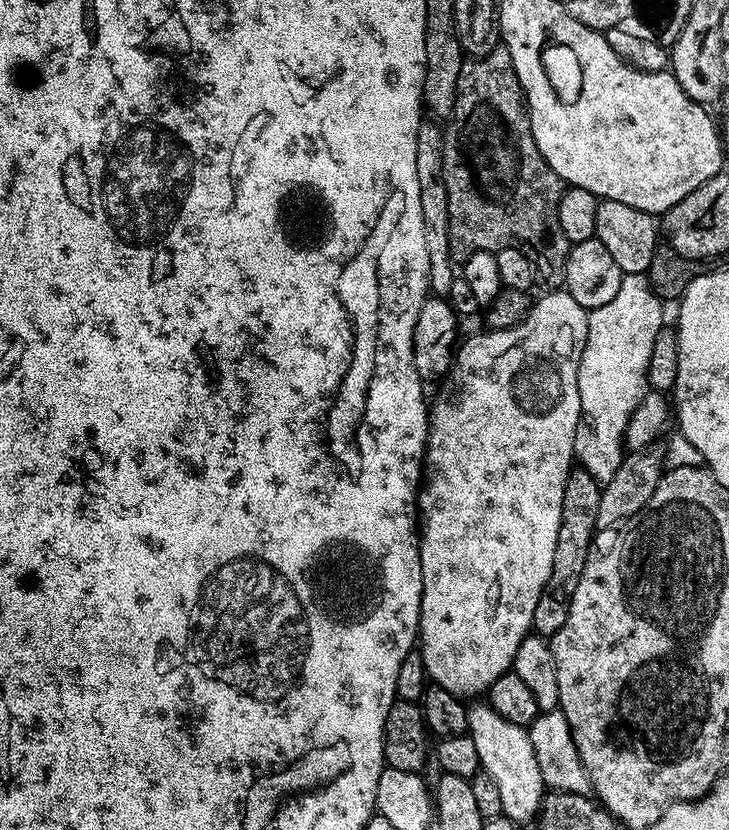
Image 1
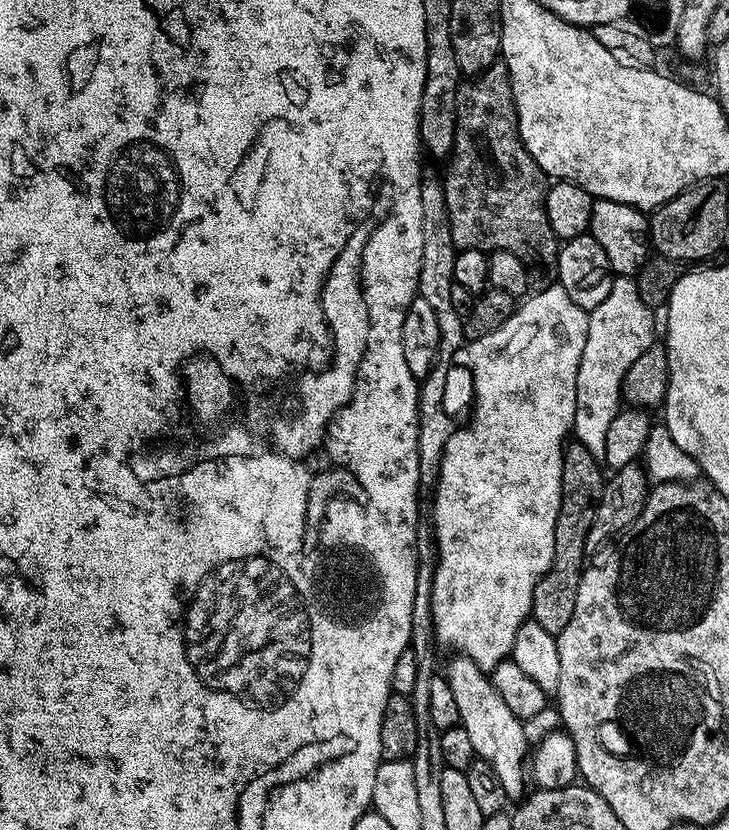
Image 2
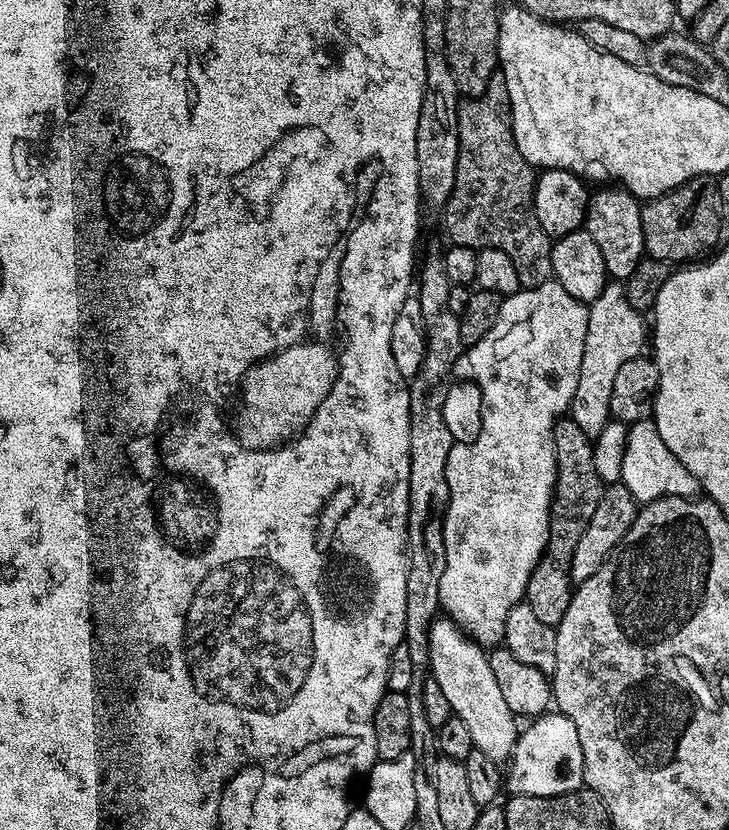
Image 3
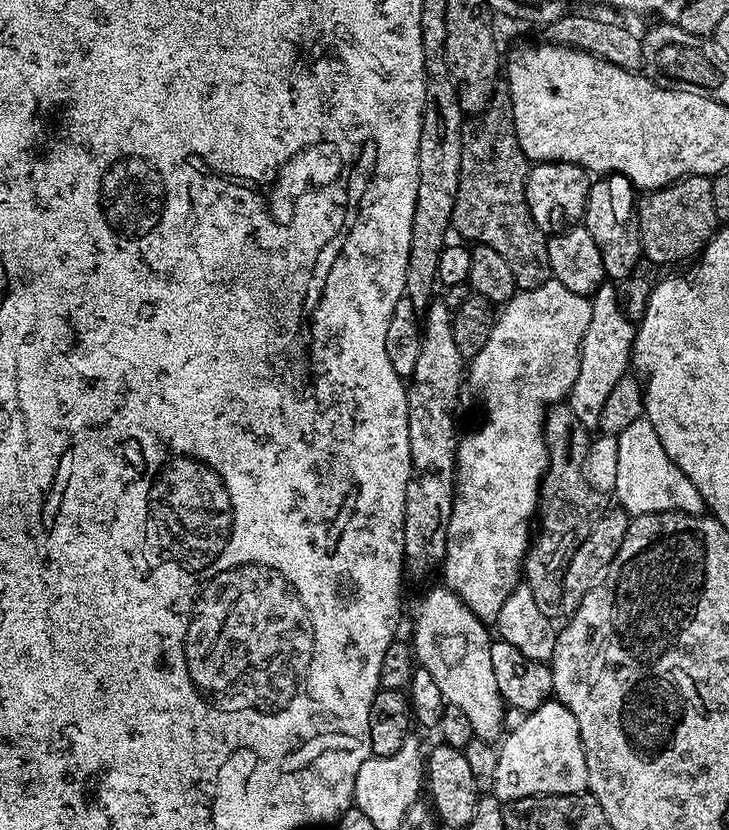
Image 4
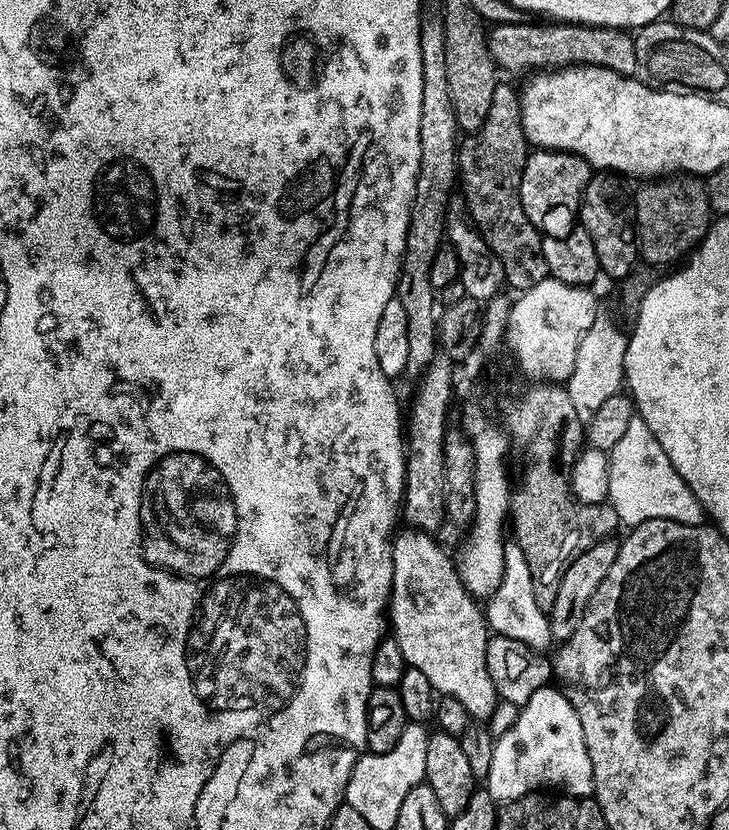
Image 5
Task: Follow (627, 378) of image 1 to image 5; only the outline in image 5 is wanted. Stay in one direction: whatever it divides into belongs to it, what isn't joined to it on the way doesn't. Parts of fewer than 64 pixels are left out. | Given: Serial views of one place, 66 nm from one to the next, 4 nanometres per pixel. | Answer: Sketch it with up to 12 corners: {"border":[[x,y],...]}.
{"border":[[598,318],[566,381],[587,422],[624,384],[628,336]]}

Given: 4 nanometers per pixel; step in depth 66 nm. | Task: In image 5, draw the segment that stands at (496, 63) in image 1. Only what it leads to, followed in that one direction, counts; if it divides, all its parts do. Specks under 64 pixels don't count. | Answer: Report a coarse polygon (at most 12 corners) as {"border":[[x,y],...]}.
{"border":[[497,83],[458,148],[467,219],[509,289],[549,279],[522,210],[530,145],[519,91]]}

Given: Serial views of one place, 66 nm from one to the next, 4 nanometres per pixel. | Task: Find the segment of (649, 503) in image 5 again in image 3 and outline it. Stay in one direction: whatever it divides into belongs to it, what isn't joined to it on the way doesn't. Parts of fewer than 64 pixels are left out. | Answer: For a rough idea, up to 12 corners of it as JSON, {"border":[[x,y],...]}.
{"border":[[654,420],[627,429],[621,483],[637,503],[691,499],[700,483]]}

